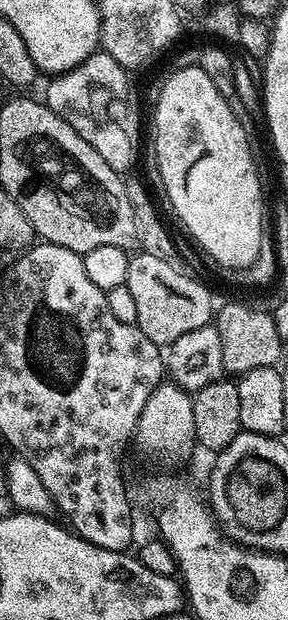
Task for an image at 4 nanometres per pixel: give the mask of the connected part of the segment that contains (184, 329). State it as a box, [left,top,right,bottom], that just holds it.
[127,250,212,346]

